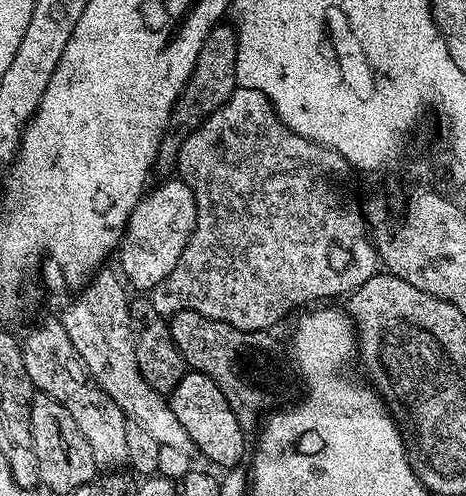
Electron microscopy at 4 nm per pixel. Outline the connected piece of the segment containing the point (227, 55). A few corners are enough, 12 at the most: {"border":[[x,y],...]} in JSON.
{"border":[[217,24],[172,111],[155,173],[173,173],[185,138],[227,104],[236,31]]}

